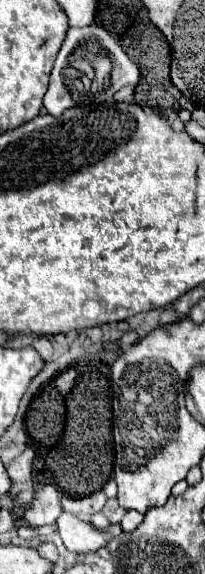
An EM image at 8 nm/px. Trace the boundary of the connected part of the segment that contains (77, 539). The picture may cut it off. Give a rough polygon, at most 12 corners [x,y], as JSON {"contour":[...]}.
{"contour":[[71,513],[59,515],[59,533],[71,553],[89,553],[121,533],[95,529]]}

